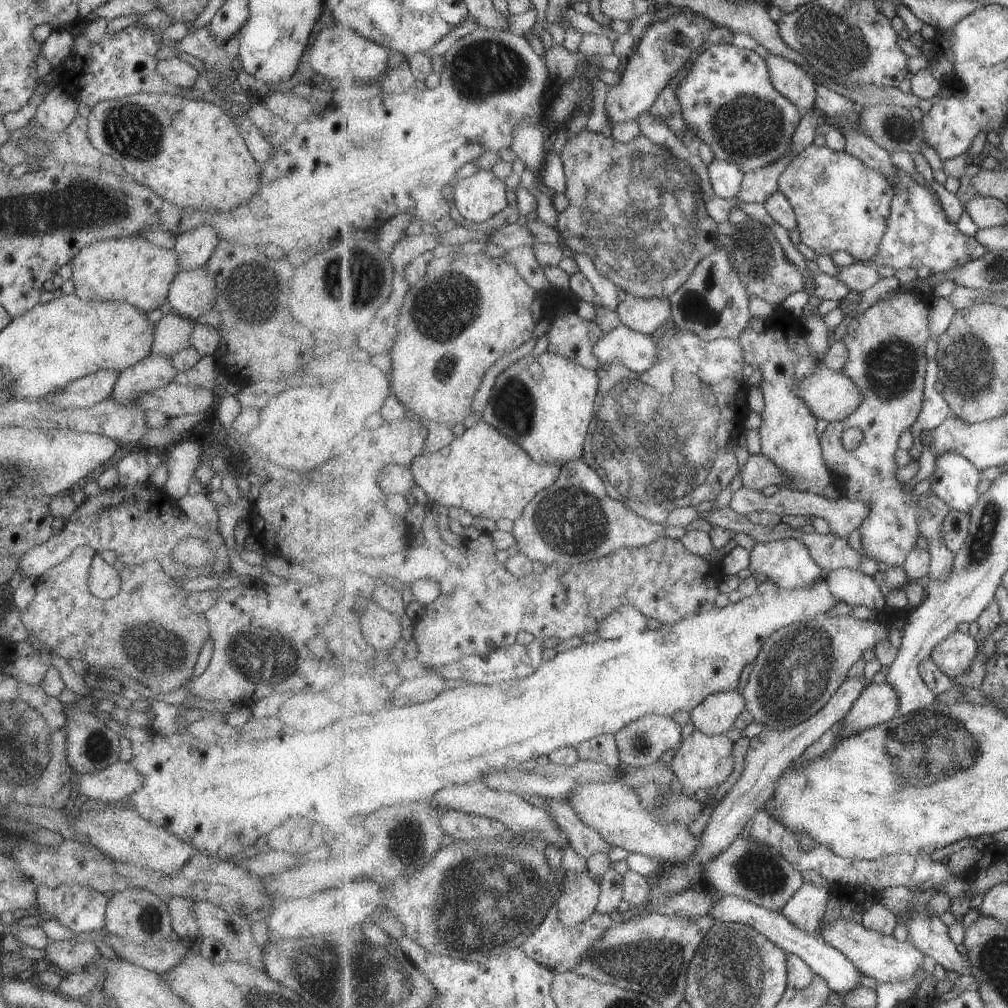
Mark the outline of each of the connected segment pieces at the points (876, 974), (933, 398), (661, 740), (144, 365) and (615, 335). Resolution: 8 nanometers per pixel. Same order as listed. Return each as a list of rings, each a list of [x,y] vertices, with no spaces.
[[[849,918],[836,919],[828,923],[820,936],[848,955],[864,975],[874,977],[879,983],[892,983],[914,978],[914,974],[924,964],[925,952],[912,941],[900,942],[894,935],[875,931]]]
[[[937,358],[928,359],[928,376],[926,376],[926,392],[924,392],[924,408],[922,414],[918,418],[918,422],[910,428],[913,435],[913,446],[910,448],[909,454],[918,459],[923,450],[920,441],[922,430],[930,428],[934,430],[939,427],[946,418],[952,414],[950,404],[940,395],[934,388],[936,381],[939,380],[940,368]]]
[[[650,713],[617,734],[624,765],[646,768],[683,742],[682,724],[673,717]]]
[[[150,354],[118,375],[111,398],[123,405],[137,402],[142,393],[170,384],[178,373],[171,357]]]
[[[624,324],[606,334],[596,345],[602,365],[620,365],[644,374],[659,362],[659,340]]]

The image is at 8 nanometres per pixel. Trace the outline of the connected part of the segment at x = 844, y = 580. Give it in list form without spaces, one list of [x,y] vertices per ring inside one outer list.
[[[841,568],[835,570],[829,577],[834,594],[852,606],[867,606],[881,611],[886,608],[886,594],[876,582],[876,578],[862,572]]]

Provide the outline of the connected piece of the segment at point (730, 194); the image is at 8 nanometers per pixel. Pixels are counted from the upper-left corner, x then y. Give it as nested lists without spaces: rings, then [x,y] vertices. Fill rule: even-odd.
[[[715,158],[708,169],[715,194],[725,199],[736,199],[747,175],[742,167],[739,164]]]

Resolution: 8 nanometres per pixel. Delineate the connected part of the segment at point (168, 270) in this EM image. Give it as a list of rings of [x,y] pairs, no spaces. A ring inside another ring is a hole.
[[[142,234],[93,242],[81,248],[72,260],[75,293],[87,301],[119,300],[133,304],[139,311],[160,308],[171,282],[182,271],[177,252],[151,243]]]

